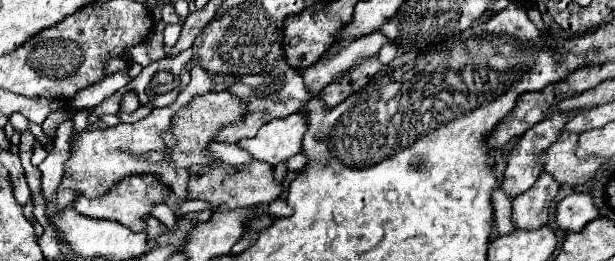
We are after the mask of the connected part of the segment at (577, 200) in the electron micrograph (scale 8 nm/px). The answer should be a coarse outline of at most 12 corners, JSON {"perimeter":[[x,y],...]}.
{"perimeter":[[586,192],[556,206],[556,228],[580,232],[598,210]]}

